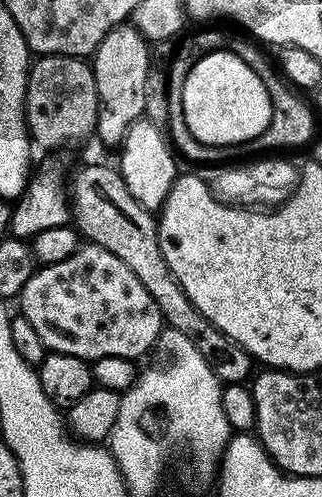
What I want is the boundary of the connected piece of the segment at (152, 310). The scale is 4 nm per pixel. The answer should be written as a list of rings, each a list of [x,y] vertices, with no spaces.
[[[81,247],[69,259],[36,268],[20,291],[18,312],[41,335],[48,351],[77,355],[93,363],[105,355],[140,359],[155,345],[165,322],[153,295],[141,287],[141,279],[113,255],[98,247]]]

